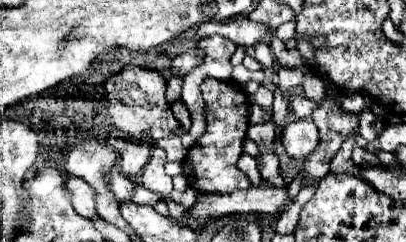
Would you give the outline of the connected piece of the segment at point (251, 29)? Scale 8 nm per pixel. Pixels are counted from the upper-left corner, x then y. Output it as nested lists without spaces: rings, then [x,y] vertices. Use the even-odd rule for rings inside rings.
[[[232,18],[228,22],[204,22],[204,26],[196,28],[196,36],[208,36],[208,34],[222,34],[236,42],[238,46],[254,46],[256,42],[264,40],[270,42],[270,32],[264,24],[256,24],[248,18]]]

